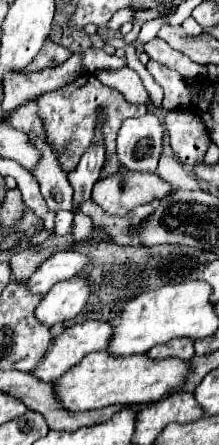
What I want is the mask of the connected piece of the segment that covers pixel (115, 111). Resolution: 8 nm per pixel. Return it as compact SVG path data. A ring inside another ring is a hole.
M89 74L83 80L83 86L79 82L79 86L75 88L75 82L71 82L63 88L57 88L57 90L47 92L45 96L37 98L37 116L41 118L41 122L47 130L49 142L53 146L53 154L57 156L65 174L69 174L77 168L83 152L93 144L97 126L101 126L103 142L105 142L105 164L103 164L103 170L101 170L99 178L105 178L105 176L111 176L111 174L119 172L121 164L119 164L117 154L115 154L117 132L119 132L125 118L143 116L145 112L147 112L145 104L129 104L117 90L105 88L93 74ZM97 110L101 110L103 114L99 116Z

